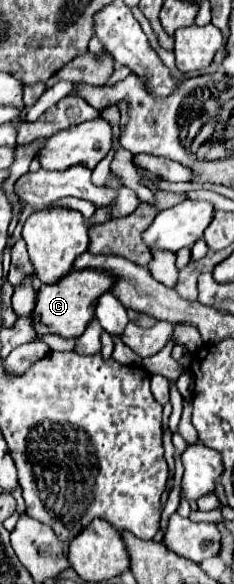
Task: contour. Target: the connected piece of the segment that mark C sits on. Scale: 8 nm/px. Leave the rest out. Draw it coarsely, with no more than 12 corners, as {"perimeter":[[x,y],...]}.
{"perimeter":[[71,271],[41,285],[37,335],[81,337],[115,279]]}

